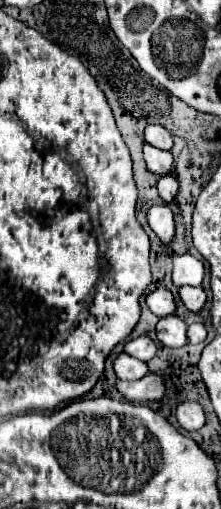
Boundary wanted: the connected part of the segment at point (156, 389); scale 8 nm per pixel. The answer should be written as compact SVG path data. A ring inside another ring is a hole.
M147 374L141 380L125 382L117 380L115 388L131 402L145 402L145 400L161 400L165 394L165 386L161 376L157 374Z

